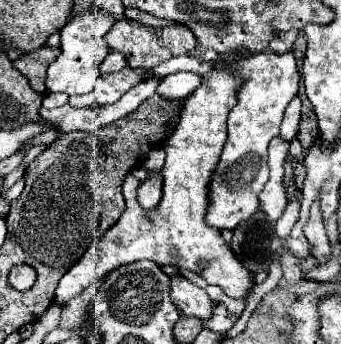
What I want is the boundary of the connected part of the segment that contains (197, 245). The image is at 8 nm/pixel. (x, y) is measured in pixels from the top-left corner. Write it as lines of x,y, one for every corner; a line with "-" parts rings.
214,70
208,72
204,84
186,98
180,122
174,134
166,140
166,164
162,168
164,198
154,210
144,210
140,204
132,204
132,196
128,196
124,186
126,210
120,220
86,250
80,262
60,278
56,286
58,302
68,302
110,270
136,260
152,260
158,266
172,264
176,268
188,268
202,274
208,284
220,286
230,298
248,300
254,286
254,274
236,260
220,230
208,226
204,220
208,210
208,184
216,164
220,162
226,142
226,116
234,104
234,76

